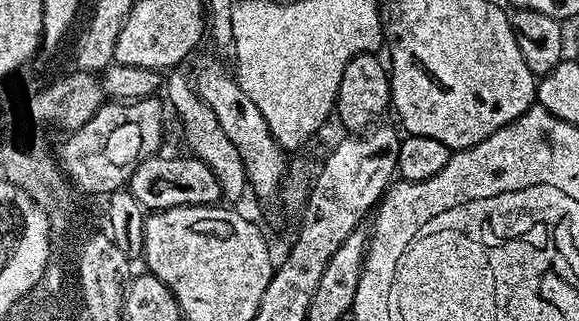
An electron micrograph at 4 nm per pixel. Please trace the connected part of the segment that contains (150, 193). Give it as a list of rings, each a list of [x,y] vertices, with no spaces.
[[[162,153],[151,155],[149,159],[139,163],[130,178],[128,190],[134,194],[136,201],[142,204],[143,208],[150,211],[163,211],[169,207],[201,207],[203,205],[217,204],[222,199],[221,187],[217,183],[217,178],[204,161],[195,157],[165,159],[164,155]]]

